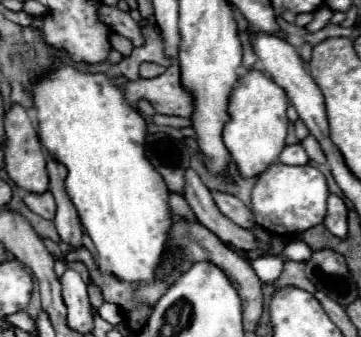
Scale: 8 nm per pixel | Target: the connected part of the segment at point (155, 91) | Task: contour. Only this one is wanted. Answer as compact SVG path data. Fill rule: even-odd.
M171 64L161 76L151 80L135 80L127 82L125 86L125 98L135 104L141 98L147 98L157 114L169 114L169 116L185 116L191 118L193 114L193 94L183 88L181 84L181 70L177 64Z

